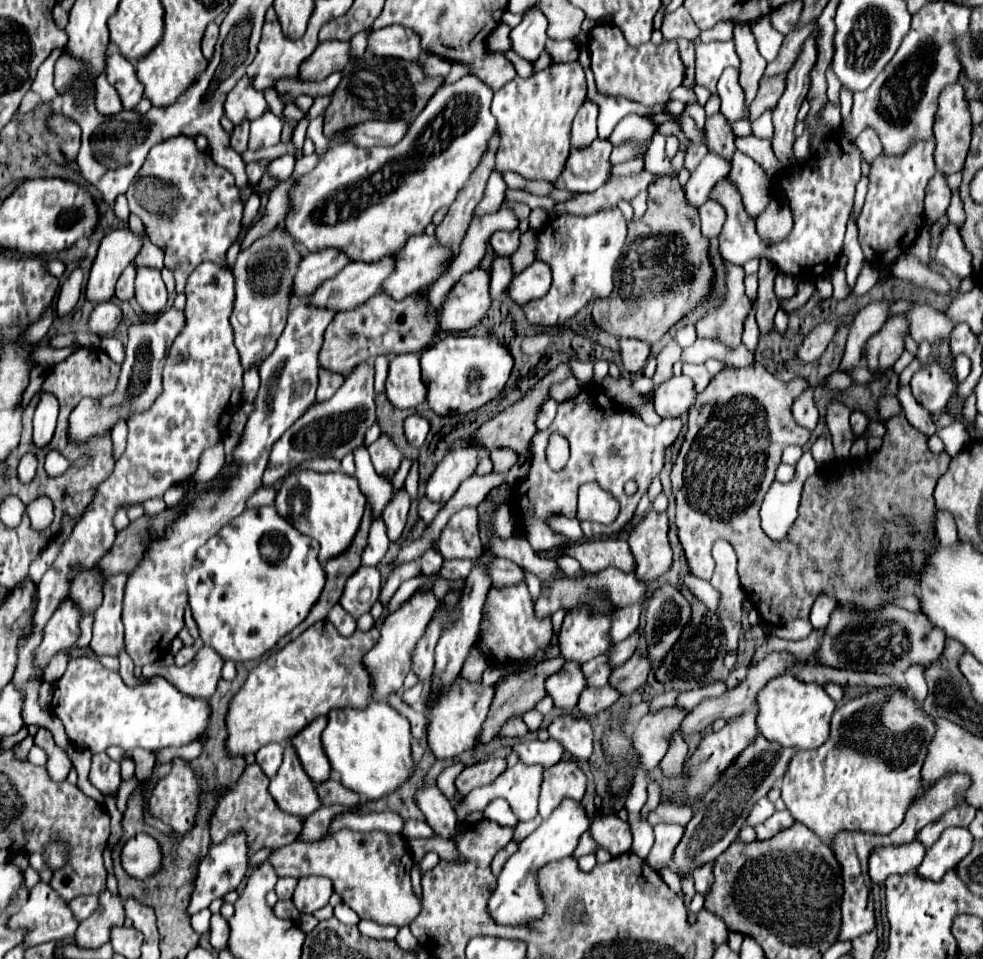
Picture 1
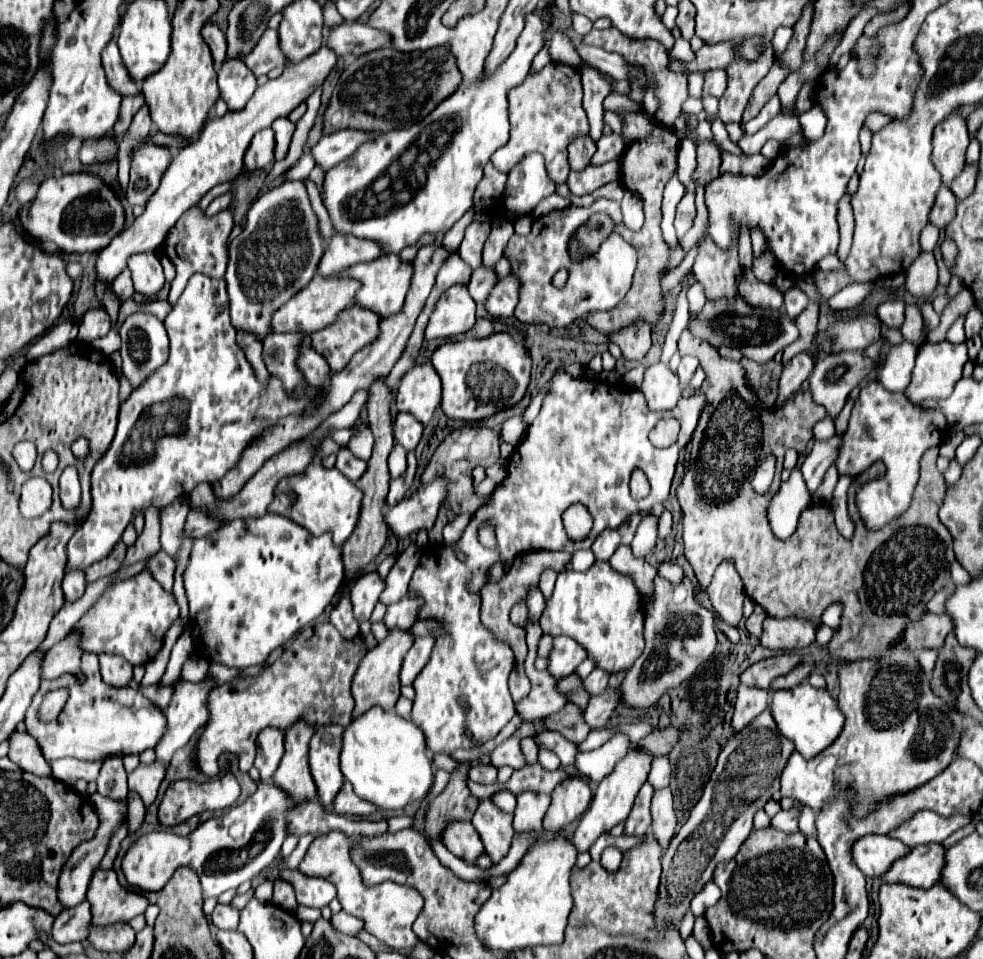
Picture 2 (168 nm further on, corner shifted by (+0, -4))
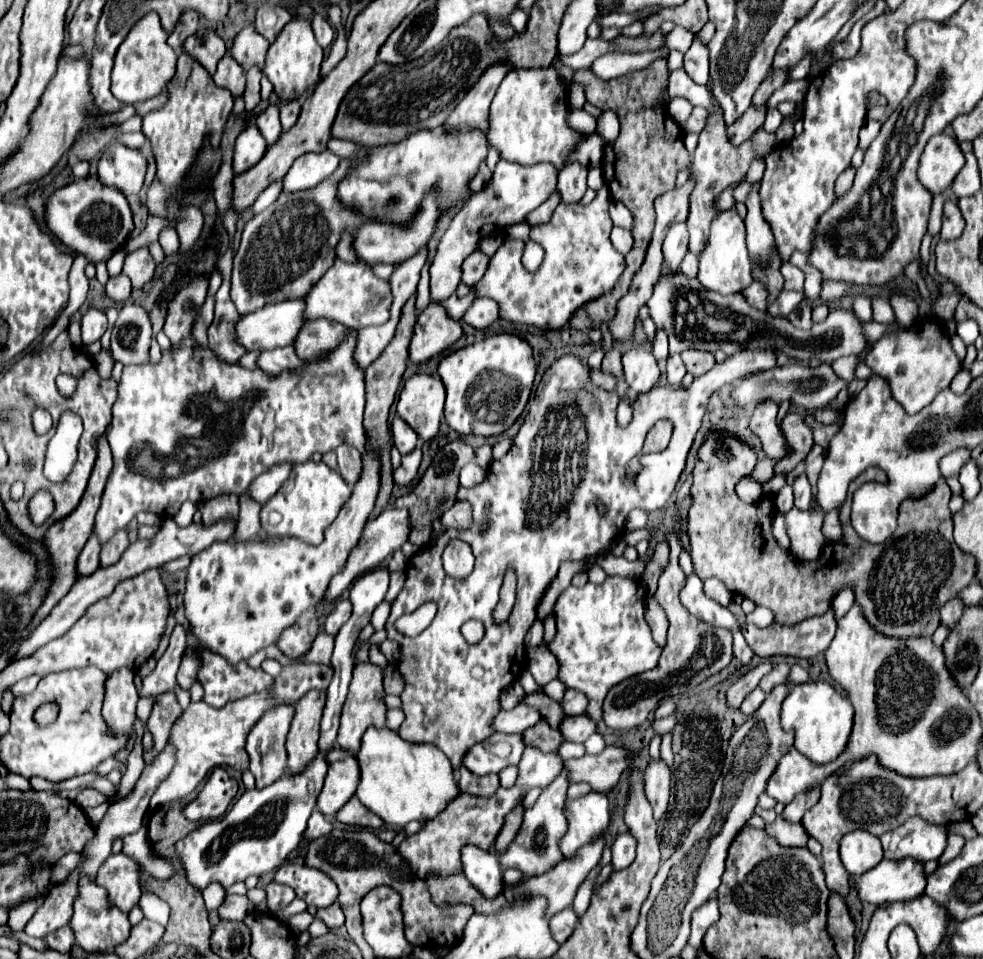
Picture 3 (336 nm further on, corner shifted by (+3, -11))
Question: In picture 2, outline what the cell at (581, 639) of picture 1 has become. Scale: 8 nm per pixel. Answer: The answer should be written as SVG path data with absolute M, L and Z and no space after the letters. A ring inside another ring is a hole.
M555 637L553 651L549 653L549 667L547 671L555 679L563 679L587 659L587 653L583 653L583 645L575 645L571 637Z

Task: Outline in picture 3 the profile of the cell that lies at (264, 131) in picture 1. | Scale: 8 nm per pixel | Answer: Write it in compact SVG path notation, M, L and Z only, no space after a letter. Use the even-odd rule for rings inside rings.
M246 128L238 138L236 138L236 146L234 146L234 172L246 172L250 170L266 152L266 140L260 136L258 128Z

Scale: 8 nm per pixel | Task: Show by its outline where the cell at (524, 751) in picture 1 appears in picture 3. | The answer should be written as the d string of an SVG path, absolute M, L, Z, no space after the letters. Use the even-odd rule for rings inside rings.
M492 734L488 740L468 748L464 756L464 766L478 774L500 772L506 766L517 766L526 747L520 734Z

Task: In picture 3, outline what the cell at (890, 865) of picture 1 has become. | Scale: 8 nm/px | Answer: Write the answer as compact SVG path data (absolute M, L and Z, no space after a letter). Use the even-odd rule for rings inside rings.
M848 832L840 840L840 858L852 876L860 876L882 860L882 844L870 832Z

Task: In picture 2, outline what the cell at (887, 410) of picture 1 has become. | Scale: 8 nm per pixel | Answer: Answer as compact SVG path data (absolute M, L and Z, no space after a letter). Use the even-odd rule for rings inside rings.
M877 381L861 389L835 465L841 475L859 475L875 461L885 461L885 475L865 483L857 491L857 507L869 529L880 529L908 509L919 479L919 459L927 449L941 445L945 429L947 421L939 411L913 405L903 393L891 393Z

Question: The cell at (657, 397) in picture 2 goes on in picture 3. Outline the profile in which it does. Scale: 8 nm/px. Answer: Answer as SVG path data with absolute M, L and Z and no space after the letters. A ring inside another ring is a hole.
M644 346L630 348L626 354L622 354L622 368L624 368L624 380L636 394L650 392L656 380L660 378L656 358Z

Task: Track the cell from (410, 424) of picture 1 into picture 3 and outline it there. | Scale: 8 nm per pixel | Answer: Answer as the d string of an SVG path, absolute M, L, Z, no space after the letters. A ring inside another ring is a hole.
M396 416L392 420L392 432L394 432L394 446L402 454L408 454L408 452L412 452L416 448L418 436L416 436L416 432L404 420L400 420L400 416Z

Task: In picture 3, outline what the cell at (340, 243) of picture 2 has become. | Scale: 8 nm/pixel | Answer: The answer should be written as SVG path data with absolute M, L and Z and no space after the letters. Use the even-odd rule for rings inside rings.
M428 196L428 200L424 200L424 204L420 204L420 206L422 206L422 210L418 212L416 220L412 220L412 224L408 224L408 228L396 228L394 224L380 224L380 220L366 220L354 240L356 254L368 264L378 264L378 262L400 264L400 262L412 258L420 248L424 248L430 242L432 234L438 228L438 222L440 222L440 208L436 208L436 200L432 200L432 196Z

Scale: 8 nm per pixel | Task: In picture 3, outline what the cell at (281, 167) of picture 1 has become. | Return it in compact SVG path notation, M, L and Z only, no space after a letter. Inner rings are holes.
M272 104L272 108L266 108L264 112L260 112L260 116L256 116L256 128L266 138L268 144L276 142L280 132L282 132L280 118L278 118L278 108L280 108L280 104Z

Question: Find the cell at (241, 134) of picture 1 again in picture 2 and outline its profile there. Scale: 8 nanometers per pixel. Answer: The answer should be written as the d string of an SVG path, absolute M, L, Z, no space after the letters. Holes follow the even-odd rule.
M323 45L317 53L305 57L303 61L287 65L279 79L267 81L263 87L259 87L255 91L255 95L251 97L251 101L245 105L245 109L241 109L239 113L229 111L221 119L217 119L217 117L209 119L205 123L197 143L193 141L191 145L187 145L185 149L181 149L175 155L167 173L161 179L157 193L147 201L143 215L137 217L131 227L123 229L123 233L119 233L119 237L115 237L97 255L97 265L95 265L97 281L111 285L113 279L127 267L127 259L131 255L155 251L163 243L167 231L177 223L177 219L189 207L197 205L201 201L201 197L215 185L237 177L243 167L243 155L251 143L251 137L259 129L271 127L271 123L277 117L287 117L291 113L291 109L301 105L303 101L307 101L307 97L323 85L323 81L327 79L327 75L333 71L335 65L337 65L337 55L327 45Z

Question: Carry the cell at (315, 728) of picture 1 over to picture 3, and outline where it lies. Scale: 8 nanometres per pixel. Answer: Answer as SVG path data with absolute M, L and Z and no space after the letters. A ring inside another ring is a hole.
M334 748L328 754L328 774L318 796L318 810L326 818L334 818L336 812L354 796L360 782L358 770L356 758L350 752Z

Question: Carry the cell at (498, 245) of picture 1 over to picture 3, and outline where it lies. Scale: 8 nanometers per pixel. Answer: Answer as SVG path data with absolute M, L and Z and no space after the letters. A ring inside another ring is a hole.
M480 250L474 252L472 256L468 256L462 264L462 282L466 286L474 286L476 282L480 282L480 276L484 276L488 262L490 262L490 258Z

